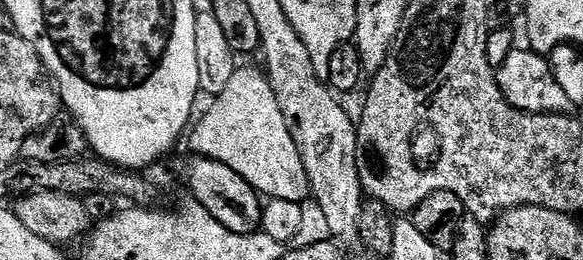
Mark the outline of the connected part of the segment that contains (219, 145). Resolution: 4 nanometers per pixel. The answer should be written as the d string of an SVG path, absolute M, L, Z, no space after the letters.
M236 68L225 92L214 95L211 107L199 123L194 123L191 146L201 158L212 158L229 164L233 172L242 174L260 196L270 200L293 200L302 203L311 193L309 176L301 160L301 152L287 127L285 116L273 96L271 81L262 69Z

